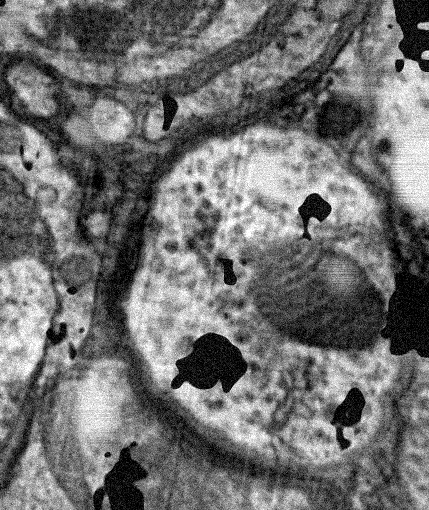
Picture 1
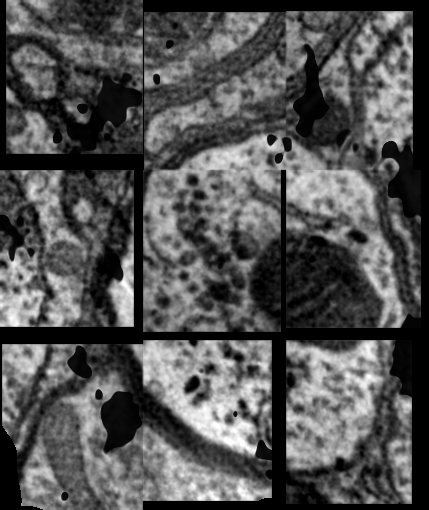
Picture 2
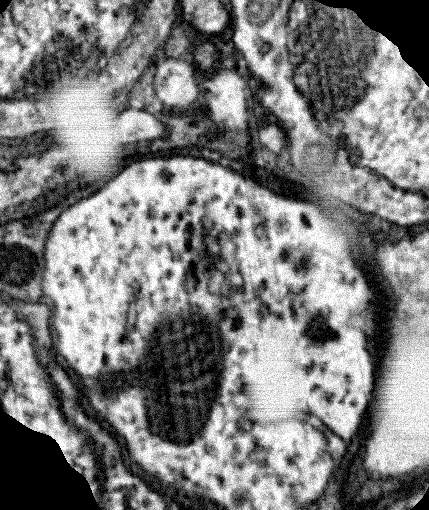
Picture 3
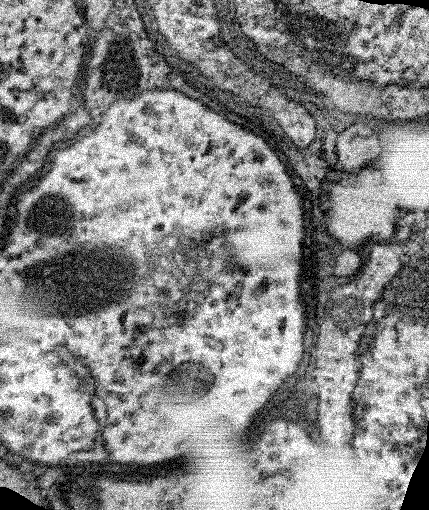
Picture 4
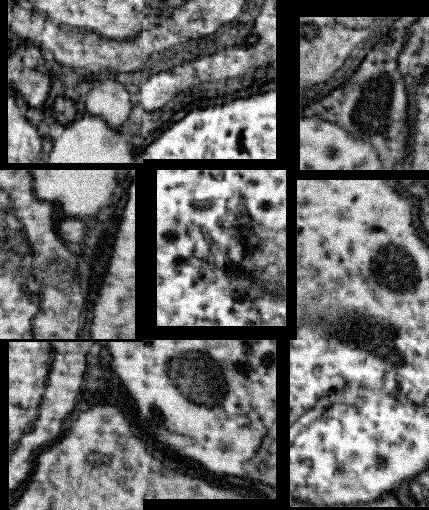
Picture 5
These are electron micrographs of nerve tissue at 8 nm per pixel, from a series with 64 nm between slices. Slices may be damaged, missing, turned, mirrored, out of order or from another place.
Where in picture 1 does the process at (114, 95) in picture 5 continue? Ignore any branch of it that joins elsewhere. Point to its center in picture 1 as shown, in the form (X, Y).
(115, 124)

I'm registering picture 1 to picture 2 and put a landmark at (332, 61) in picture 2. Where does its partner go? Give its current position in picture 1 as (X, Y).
(349, 50)

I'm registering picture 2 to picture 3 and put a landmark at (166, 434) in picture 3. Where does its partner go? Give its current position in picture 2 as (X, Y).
(375, 320)

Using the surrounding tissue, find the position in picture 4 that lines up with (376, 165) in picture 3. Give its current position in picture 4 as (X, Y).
(363, 366)

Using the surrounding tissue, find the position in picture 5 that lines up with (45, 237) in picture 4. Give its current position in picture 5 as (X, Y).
(392, 291)

